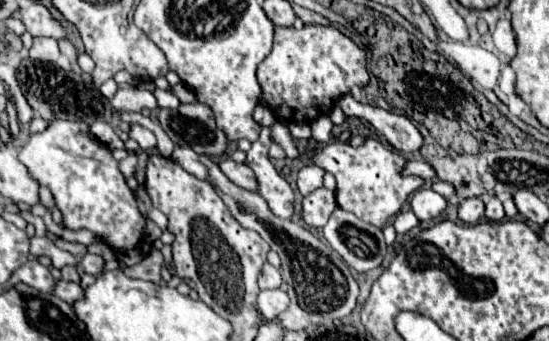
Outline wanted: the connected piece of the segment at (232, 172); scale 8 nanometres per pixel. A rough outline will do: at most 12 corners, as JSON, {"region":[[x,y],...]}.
{"region":[[223,160],[219,166],[231,182],[245,190],[259,188],[247,164]]}

